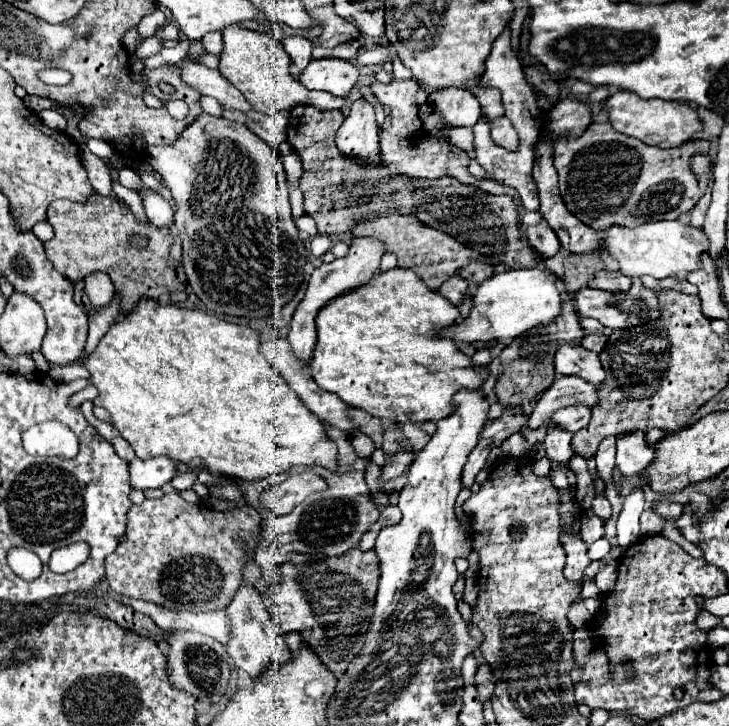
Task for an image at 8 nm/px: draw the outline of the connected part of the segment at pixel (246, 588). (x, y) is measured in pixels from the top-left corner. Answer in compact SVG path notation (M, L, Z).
M242 584L226 608L228 624L230 624L230 640L228 640L228 654L232 656L232 662L236 668L248 672L252 678L256 678L268 664L284 664L290 658L290 650L286 648L286 642L282 638L282 632L278 624L274 624L274 618L264 608L262 596L256 590L256 586Z

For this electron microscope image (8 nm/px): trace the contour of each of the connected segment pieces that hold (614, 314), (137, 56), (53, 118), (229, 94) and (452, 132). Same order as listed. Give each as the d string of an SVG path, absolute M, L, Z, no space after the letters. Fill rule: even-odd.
M640 280L632 282L632 288L626 292L606 292L606 290L596 290L596 288L580 288L576 292L576 308L580 318L596 318L610 330L622 330L630 328L636 324L642 324L646 320L654 320L658 316L658 300L652 290L644 288Z
M150 38L150 40L144 40L138 48L136 48L136 52L134 52L134 60L144 60L144 58L148 58L148 56L152 56L152 54L156 54L156 52L160 52L160 40L158 38Z
M42 110L40 112L40 120L48 128L54 128L54 130L62 130L64 132L64 128L66 128L66 118L58 110Z
M180 60L178 62L178 70L180 70L180 78L194 90L198 90L200 94L206 96L214 96L222 106L226 108L234 108L240 112L250 112L250 104L246 102L246 98L218 72L212 68L206 68L200 62L192 62L192 60Z
M442 126L442 134L446 136L446 140L462 150L468 152L470 158L474 158L474 150L472 150L472 130L470 128L458 128L458 126Z

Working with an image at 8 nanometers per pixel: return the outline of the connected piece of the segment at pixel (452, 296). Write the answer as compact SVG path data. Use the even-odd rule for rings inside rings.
M450 276L446 282L442 282L442 286L438 288L438 294L444 296L446 300L450 300L452 304L460 304L462 298L468 294L468 284L466 280L462 280L460 276Z

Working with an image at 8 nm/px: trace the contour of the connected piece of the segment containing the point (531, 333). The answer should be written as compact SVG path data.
M558 278L556 286L558 286L560 296L562 296L562 312L550 324L536 326L534 330L528 330L526 334L522 334L520 336L520 352L528 352L528 354L522 354L520 358L502 364L502 374L496 380L494 392L496 392L498 400L502 404L506 404L506 406L520 406L524 396L534 400L542 390L546 390L554 382L554 378L556 378L554 376L554 354L556 354L556 350L562 344L566 344L566 342L580 344L580 340L584 336L580 320L578 320L578 316L574 312L574 306L570 302L570 294L566 292L564 280Z

